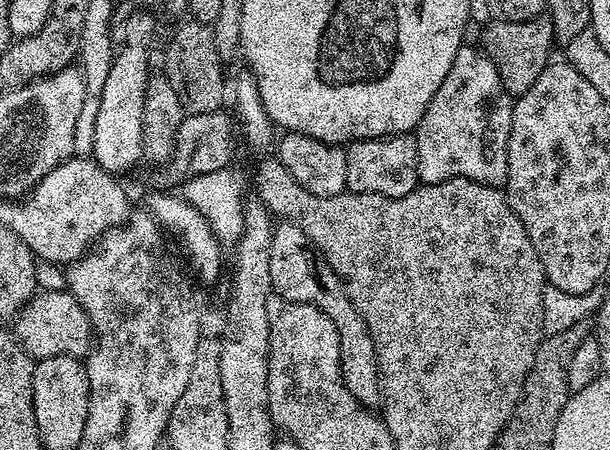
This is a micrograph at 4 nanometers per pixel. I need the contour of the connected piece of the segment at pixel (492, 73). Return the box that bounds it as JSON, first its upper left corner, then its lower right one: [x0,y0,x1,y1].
[415,44,514,188]

